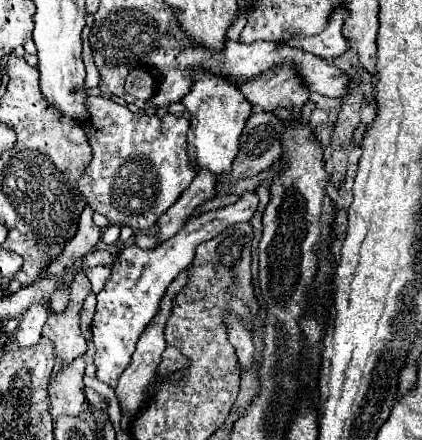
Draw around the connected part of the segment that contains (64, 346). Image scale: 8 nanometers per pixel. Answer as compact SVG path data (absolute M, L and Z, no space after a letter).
M80 278L80 294L72 294L68 308L62 314L54 316L50 310L48 322L44 324L42 334L52 340L54 352L56 356L62 356L64 364L72 362L72 358L76 356L82 356L88 348L80 330L80 310L90 292L90 280Z

